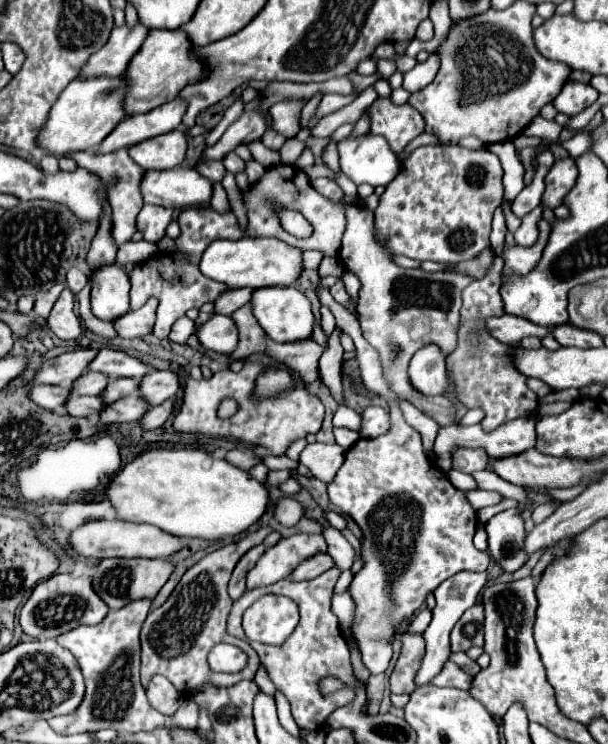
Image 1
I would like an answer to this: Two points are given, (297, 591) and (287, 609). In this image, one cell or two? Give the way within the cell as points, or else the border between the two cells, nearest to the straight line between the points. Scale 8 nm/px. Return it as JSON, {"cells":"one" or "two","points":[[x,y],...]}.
{"cells":"two","points":[[270,645],[281,645],[292,635],[293,630],[297,630],[300,620],[298,604],[288,596],[269,594],[257,600],[248,610]]}

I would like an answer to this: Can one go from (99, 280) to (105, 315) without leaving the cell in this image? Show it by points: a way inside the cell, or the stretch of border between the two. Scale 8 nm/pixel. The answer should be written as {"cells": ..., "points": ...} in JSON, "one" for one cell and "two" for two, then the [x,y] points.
{"cells":"one","points":[[104,291]]}

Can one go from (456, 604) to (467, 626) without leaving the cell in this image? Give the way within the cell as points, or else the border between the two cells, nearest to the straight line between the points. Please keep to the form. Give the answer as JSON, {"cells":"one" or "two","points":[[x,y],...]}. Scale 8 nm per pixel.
{"cells":"two","points":[[451,652],[450,635],[454,625],[458,623],[460,617],[470,607],[476,604]]}

